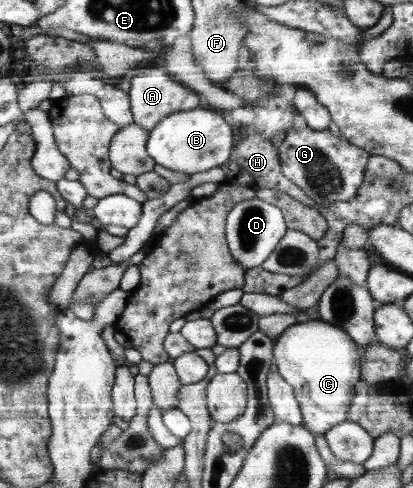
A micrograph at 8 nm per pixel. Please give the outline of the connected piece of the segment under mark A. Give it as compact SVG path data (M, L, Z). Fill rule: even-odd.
M140 67L132 74L129 100L133 123L153 131L165 117L177 111L188 111L198 107L198 95L192 89L182 87L180 82L172 81L162 67Z

